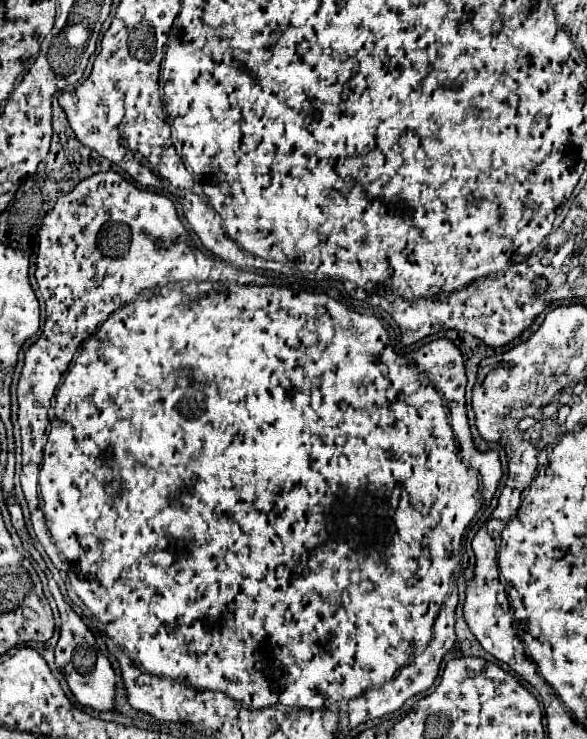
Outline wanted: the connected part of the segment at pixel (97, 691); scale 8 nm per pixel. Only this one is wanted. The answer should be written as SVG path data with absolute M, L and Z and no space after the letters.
M54 595L62 629L60 639L56 645L56 665L64 673L70 691L74 693L76 701L84 707L92 707L94 711L114 711L114 697L116 697L116 673L114 669L96 669L96 639L92 631L84 625L84 621L70 609L70 605L62 599L62 595Z

